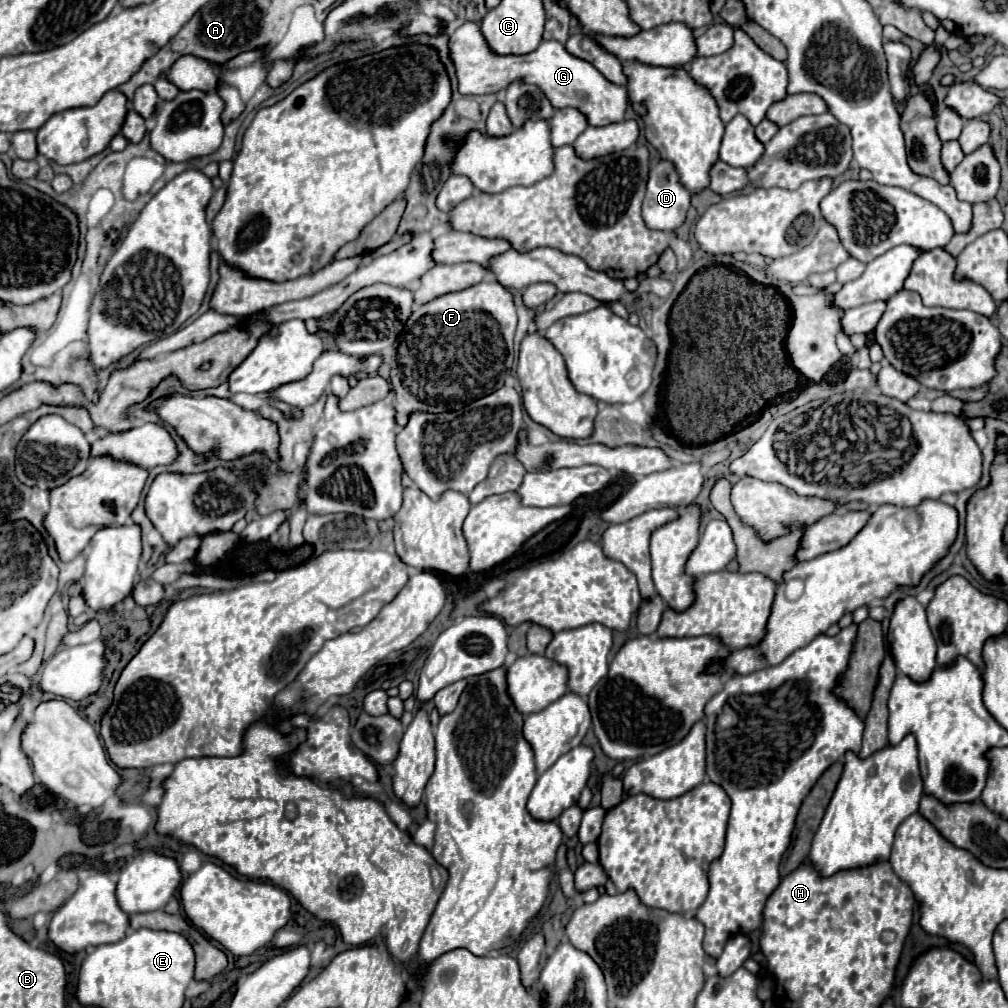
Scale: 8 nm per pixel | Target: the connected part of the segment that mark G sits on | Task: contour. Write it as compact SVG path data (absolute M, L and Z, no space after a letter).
M464 22L450 36L448 48L460 94L490 94L506 88L514 80L524 80L528 84L536 84L548 96L554 108L578 108L590 126L608 126L624 120L628 108L626 86L608 82L590 62L568 54L560 42L542 40L542 44L530 54L498 56L488 48L480 28L474 22Z

